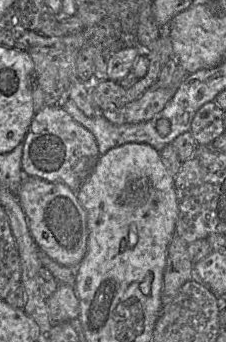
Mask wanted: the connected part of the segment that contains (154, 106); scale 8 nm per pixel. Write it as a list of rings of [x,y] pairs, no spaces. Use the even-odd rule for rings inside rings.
[[[177,65],[172,86],[163,88],[155,83],[137,100],[116,109],[100,110],[101,115],[116,125],[149,121],[165,108],[187,75],[189,73]]]

